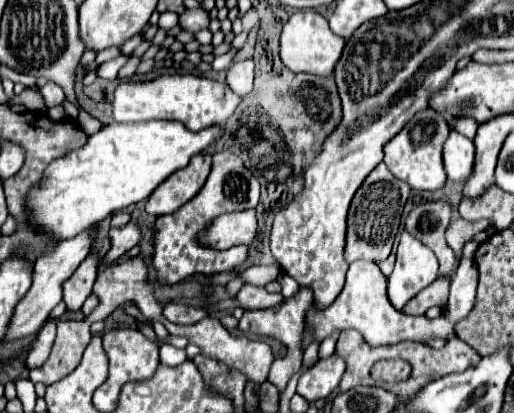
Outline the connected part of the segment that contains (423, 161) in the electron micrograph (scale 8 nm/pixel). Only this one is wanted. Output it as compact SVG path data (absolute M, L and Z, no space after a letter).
M433 110L417 112L403 126L403 130L383 146L385 152L383 162L395 178L407 182L413 190L439 190L447 180L441 160L441 148L445 136L449 136L449 124L445 122L443 116L437 116L437 112Z

